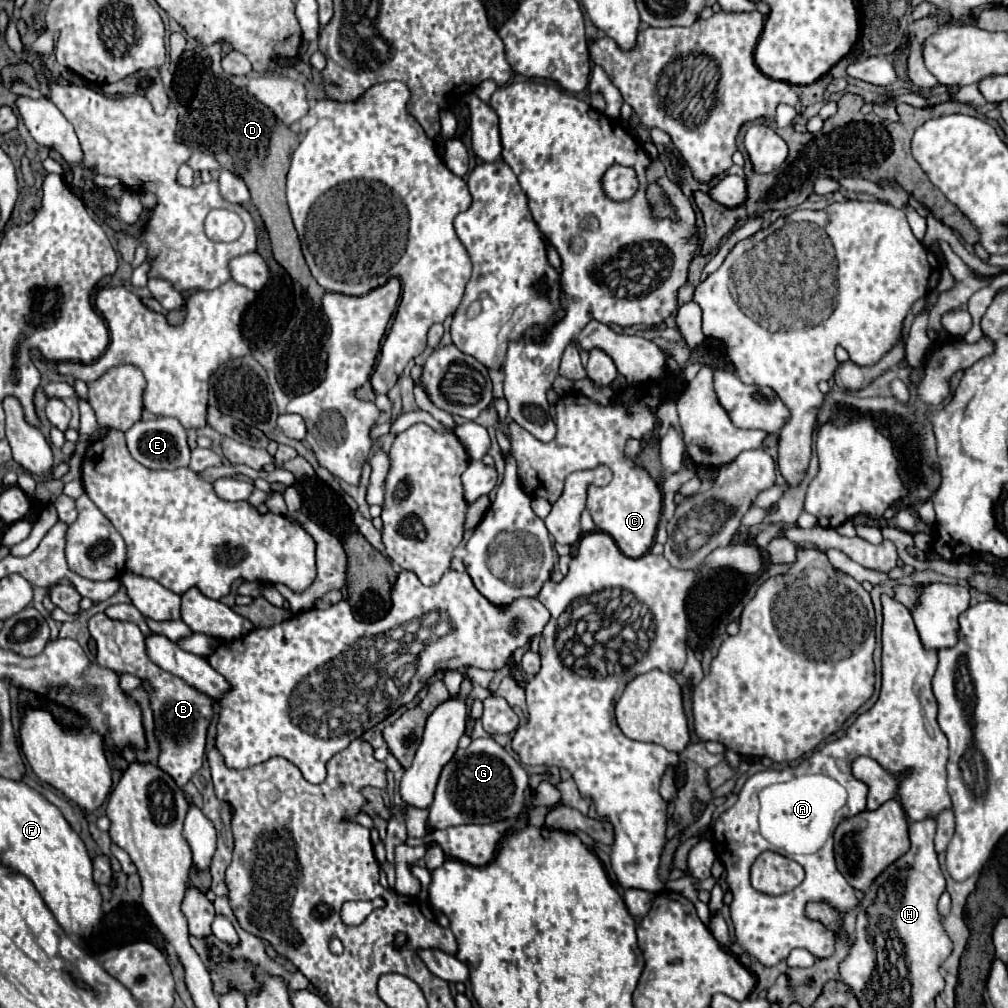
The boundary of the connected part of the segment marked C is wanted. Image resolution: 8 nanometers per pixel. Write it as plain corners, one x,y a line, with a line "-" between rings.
656,383
643,385
650,385
650,392
647,393
645,387
633,387
631,401
623,401
625,395
619,393
608,406
599,405
581,393
563,395
557,401
557,435
549,443
541,443
515,421
509,423
507,435
511,443
511,455
519,467
519,483
523,491
529,497
535,497
537,493
545,495
551,505
561,497
565,477
569,473
607,465
613,471
613,479
605,487
587,487
587,509
597,529
611,535
621,553
633,559
651,549
663,499
657,481
635,463
635,457
625,457
627,439
641,441
643,435
655,427
657,407
665,397
665,391

